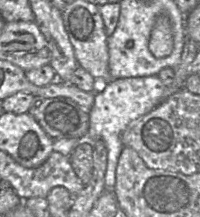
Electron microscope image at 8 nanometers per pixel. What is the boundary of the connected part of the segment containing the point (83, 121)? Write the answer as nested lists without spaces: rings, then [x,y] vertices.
[[[35,97],[28,113],[53,140],[87,138],[89,114],[70,99]]]

